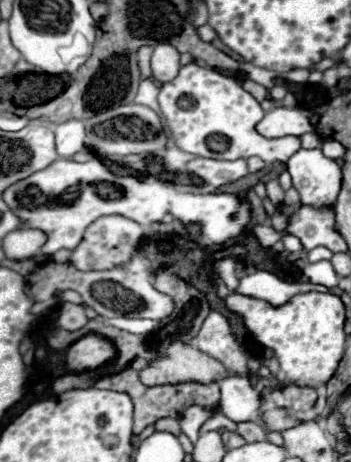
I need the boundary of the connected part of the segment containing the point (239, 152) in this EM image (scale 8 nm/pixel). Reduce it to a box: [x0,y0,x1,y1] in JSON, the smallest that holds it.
[158,62,302,164]

